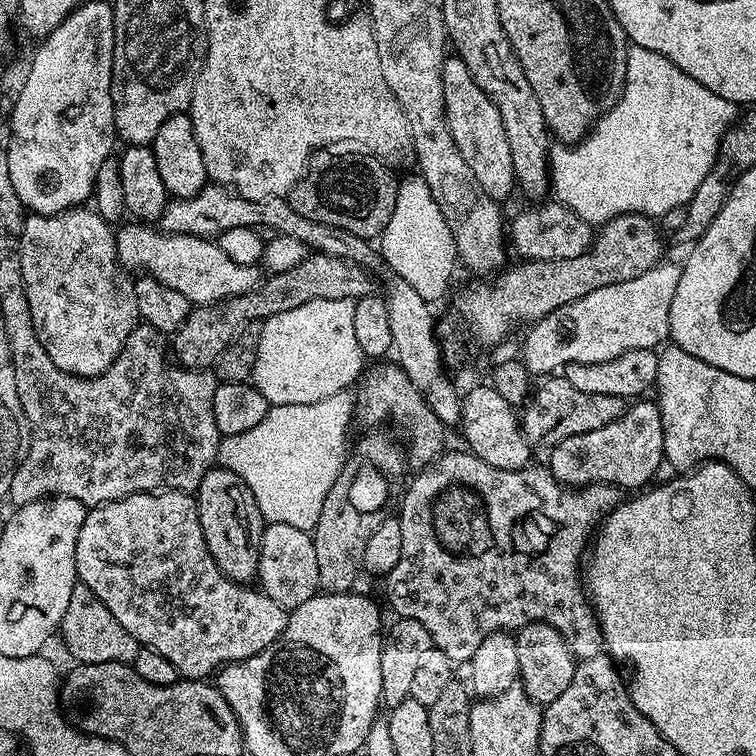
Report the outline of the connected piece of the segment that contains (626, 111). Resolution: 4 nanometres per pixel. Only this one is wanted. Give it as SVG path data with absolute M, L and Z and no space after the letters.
M629 47L626 58L626 82L618 102L575 146L556 146L550 152L550 188L555 199L565 204L578 218L599 226L627 212L658 218L666 210L687 205L698 190L702 178L712 172L720 140L736 123L738 105L706 90L694 82L670 58L646 48Z

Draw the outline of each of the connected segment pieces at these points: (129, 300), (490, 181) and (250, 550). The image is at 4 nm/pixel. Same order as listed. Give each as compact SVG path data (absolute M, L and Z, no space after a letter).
M88 206L67 208L65 212L49 216L25 215L20 235L20 261L34 334L46 354L50 354L50 362L71 376L101 376L116 361L126 338L140 320L134 283L128 280L129 273L116 256L113 225L107 224Z
M455 54L445 59L442 86L446 122L450 126L450 134L454 134L454 146L462 150L462 158L466 158L466 166L470 166L470 170L474 170L474 178L482 182L482 190L486 190L486 194L490 194L492 200L504 202L504 199L511 194L512 188L514 192L516 175L512 169L510 142L506 138L506 129L502 127L498 106L490 102L482 86L478 86L470 70L466 70L466 62L462 62Z
M213 466L202 478L194 495L198 518L202 522L202 534L214 562L218 562L218 570L240 584L255 581L266 521L254 502L254 494L250 494L250 486L246 486L246 482L242 482L234 470Z

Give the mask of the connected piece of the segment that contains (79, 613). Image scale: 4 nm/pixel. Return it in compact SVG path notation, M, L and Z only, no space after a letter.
M79 582L70 594L70 606L66 606L66 614L60 623L58 636L59 639L64 639L69 654L74 658L73 661L81 664L94 662L131 664L142 647L135 638L126 634L126 630L122 630L122 626L118 626L114 614L106 610L106 606L96 597L94 590Z

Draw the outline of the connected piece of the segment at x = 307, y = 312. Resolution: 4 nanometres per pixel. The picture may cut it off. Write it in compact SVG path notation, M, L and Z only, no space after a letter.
M318 298L302 306L294 306L294 310L274 314L260 324L256 361L250 380L267 398L269 405L309 404L322 402L322 398L330 398L330 394L351 389L361 379L365 368L366 357L358 346L357 336L354 335L353 301Z

